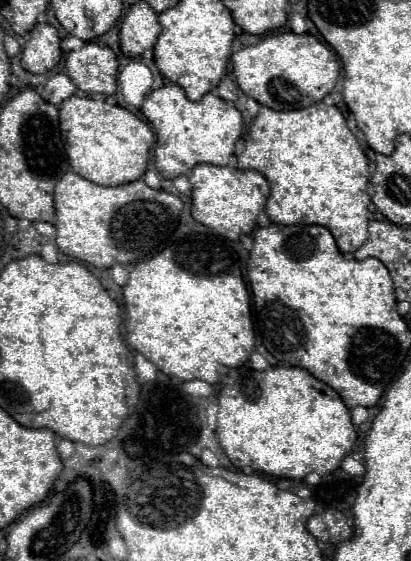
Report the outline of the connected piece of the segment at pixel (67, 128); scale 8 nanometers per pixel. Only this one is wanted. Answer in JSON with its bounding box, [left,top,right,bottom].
[60,96,154,186]

